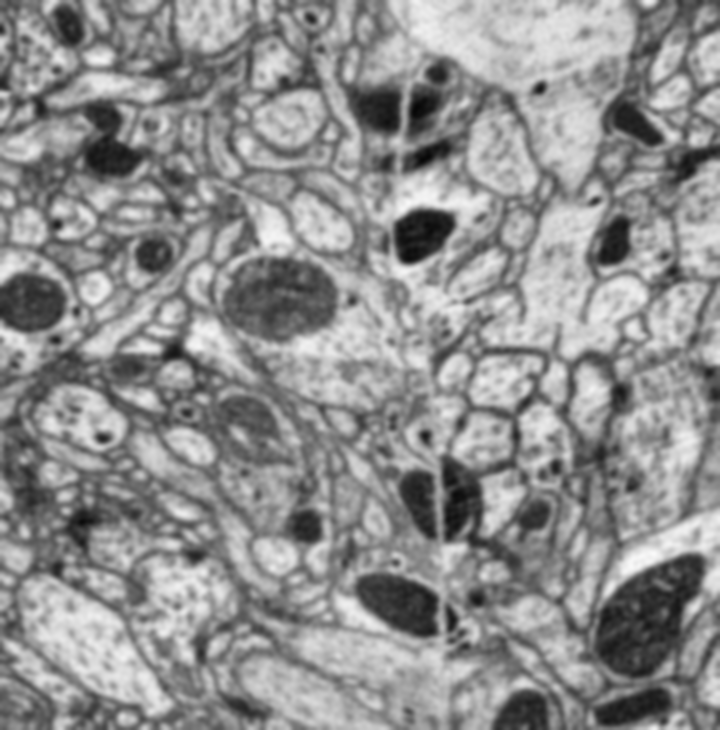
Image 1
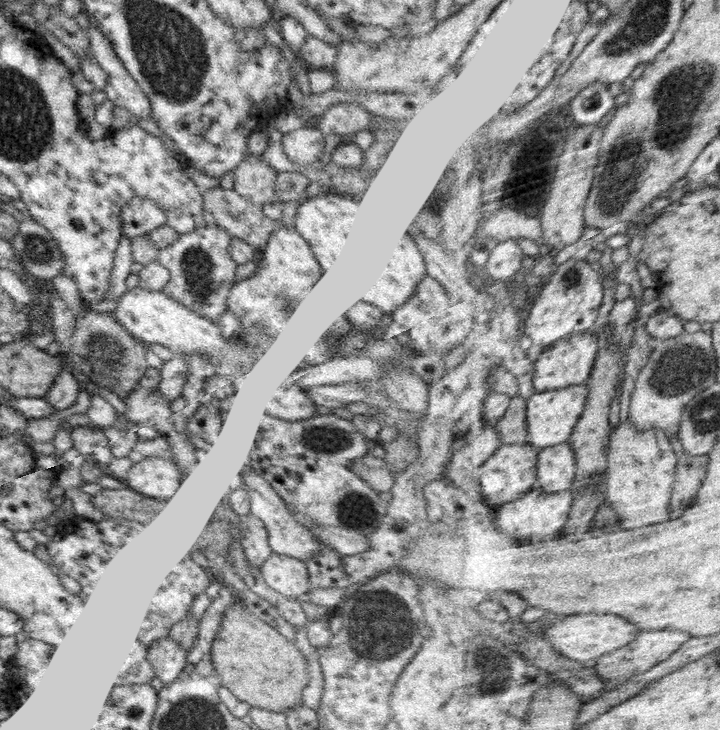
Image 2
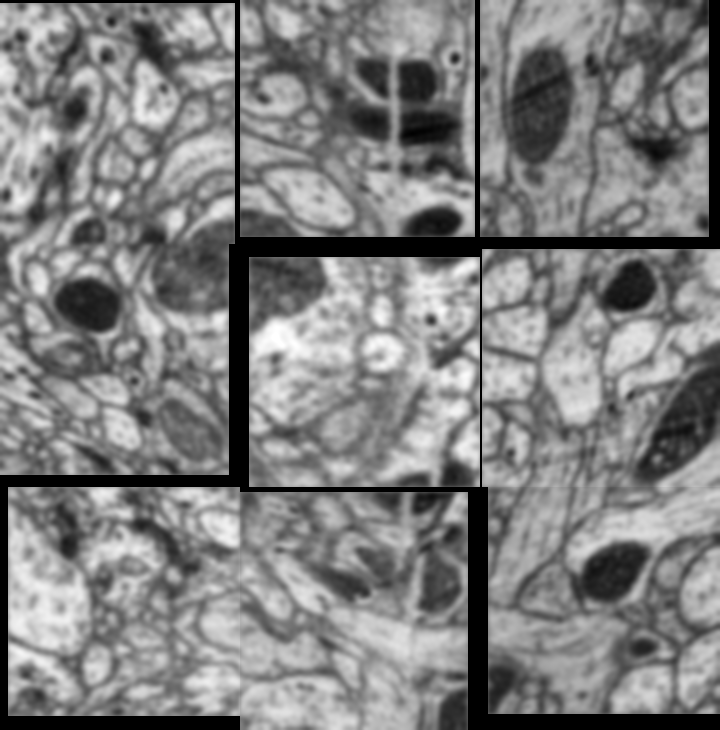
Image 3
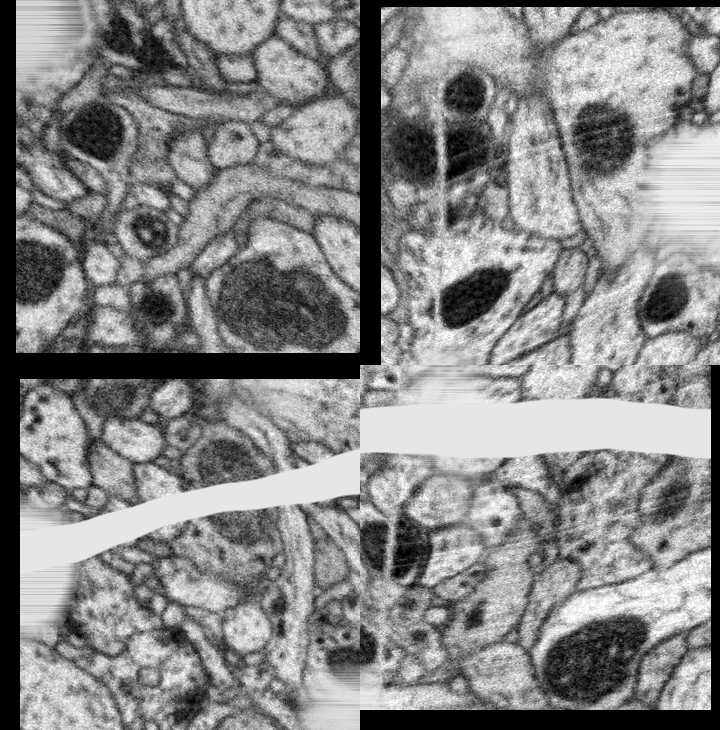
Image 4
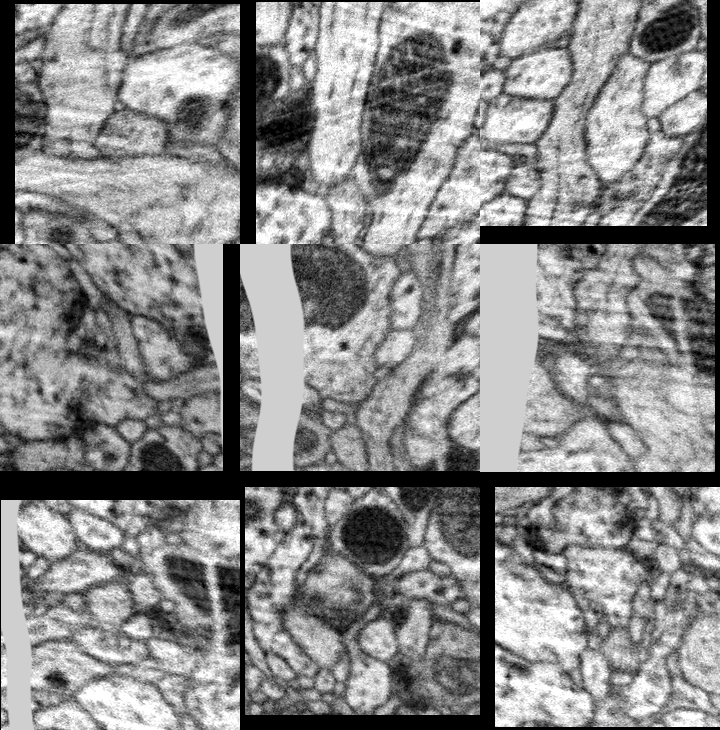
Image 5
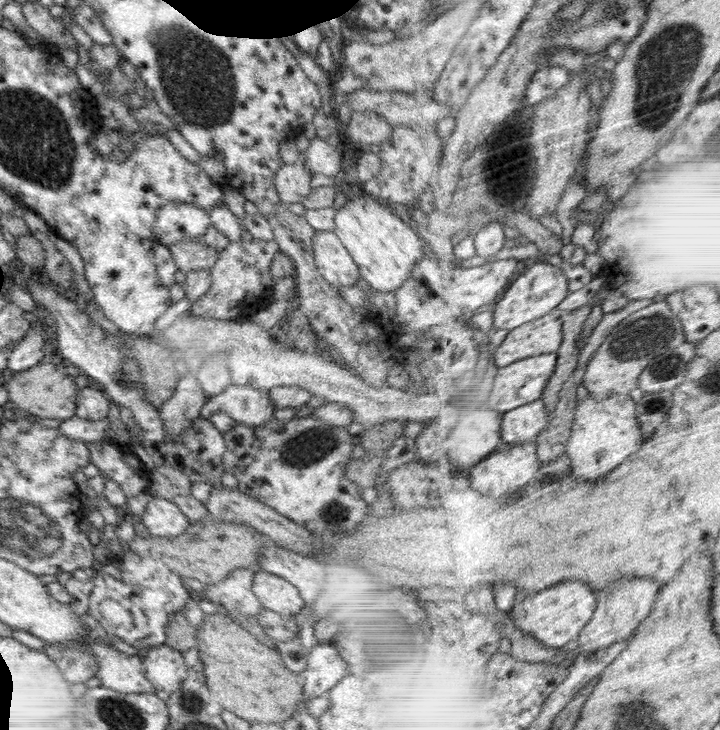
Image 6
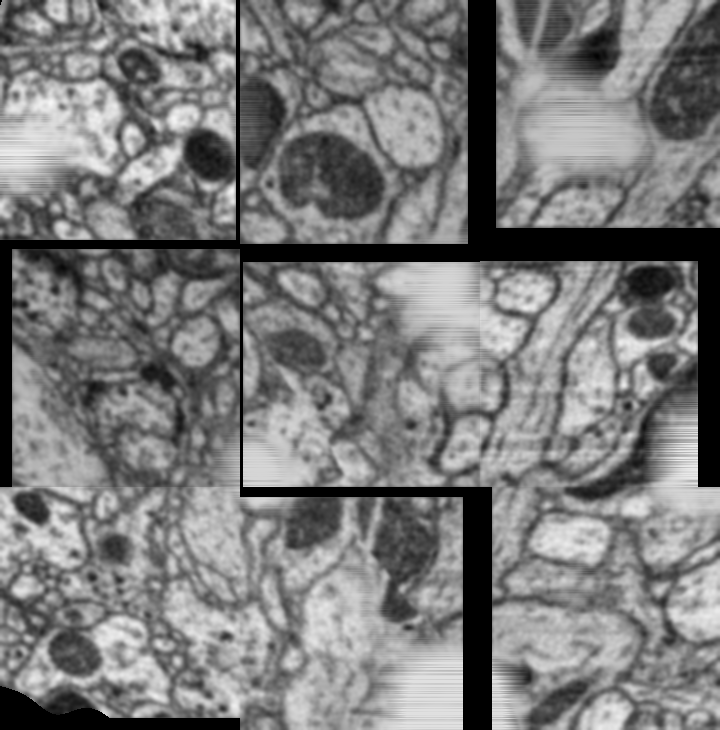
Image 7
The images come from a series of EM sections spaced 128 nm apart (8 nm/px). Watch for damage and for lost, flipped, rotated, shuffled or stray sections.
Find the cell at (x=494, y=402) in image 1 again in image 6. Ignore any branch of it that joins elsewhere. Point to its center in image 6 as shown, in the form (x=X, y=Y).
(x=520, y=384)

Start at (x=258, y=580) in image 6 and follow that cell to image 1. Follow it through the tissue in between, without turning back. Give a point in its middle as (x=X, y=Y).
(x=274, y=554)

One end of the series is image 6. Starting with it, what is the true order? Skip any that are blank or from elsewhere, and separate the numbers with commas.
6, 2, 7, 5, 3, 4, 1

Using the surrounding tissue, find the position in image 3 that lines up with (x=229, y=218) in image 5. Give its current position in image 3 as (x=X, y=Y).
(x=636, y=649)

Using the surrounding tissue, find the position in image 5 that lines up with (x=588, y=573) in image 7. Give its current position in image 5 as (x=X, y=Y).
(x=190, y=111)

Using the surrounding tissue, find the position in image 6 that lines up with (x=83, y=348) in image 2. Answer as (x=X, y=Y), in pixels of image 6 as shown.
(x=115, y=373)

